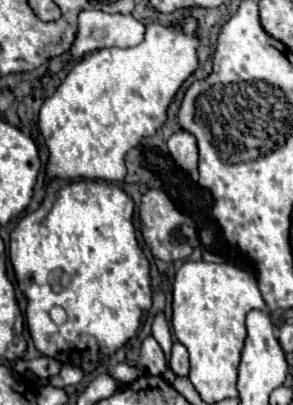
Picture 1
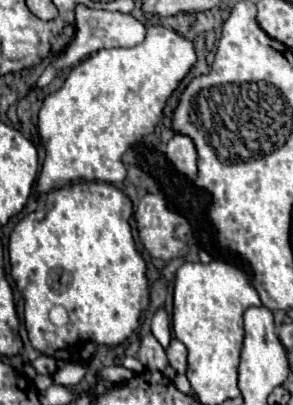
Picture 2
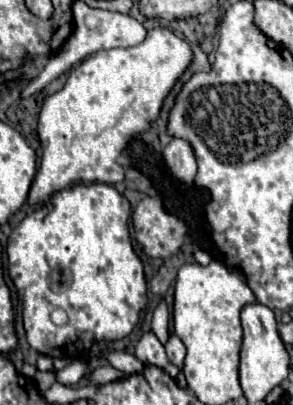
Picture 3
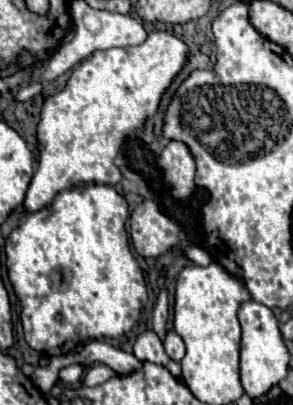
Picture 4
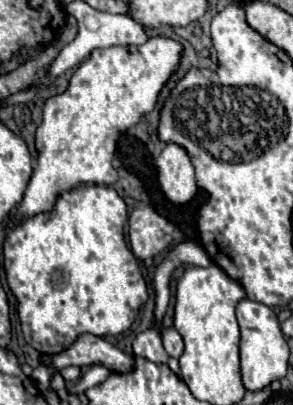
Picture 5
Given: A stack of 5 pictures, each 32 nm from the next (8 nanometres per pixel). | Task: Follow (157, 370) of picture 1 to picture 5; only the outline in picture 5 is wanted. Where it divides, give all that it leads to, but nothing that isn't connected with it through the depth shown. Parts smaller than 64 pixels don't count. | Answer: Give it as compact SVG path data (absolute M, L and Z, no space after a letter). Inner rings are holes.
M154 328L140 332L132 346L134 346L134 356L138 356L138 358L146 358L146 360L156 362L156 364L168 362L168 354L164 352L162 338Z

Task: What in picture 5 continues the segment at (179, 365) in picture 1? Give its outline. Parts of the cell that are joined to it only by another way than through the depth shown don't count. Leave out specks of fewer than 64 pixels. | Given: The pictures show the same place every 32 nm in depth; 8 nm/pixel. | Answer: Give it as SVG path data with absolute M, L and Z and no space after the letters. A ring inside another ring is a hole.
M164 328L162 332L162 342L164 342L164 348L168 352L168 356L172 358L180 358L182 352L184 352L184 342L180 338L180 334L174 330L174 328Z

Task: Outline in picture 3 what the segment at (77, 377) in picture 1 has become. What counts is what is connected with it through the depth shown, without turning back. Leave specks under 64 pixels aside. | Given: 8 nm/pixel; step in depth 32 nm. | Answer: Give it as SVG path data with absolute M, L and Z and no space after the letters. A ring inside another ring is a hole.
M74 360L74 362L56 372L56 382L64 384L64 386L76 386L87 372L88 366L86 362Z

